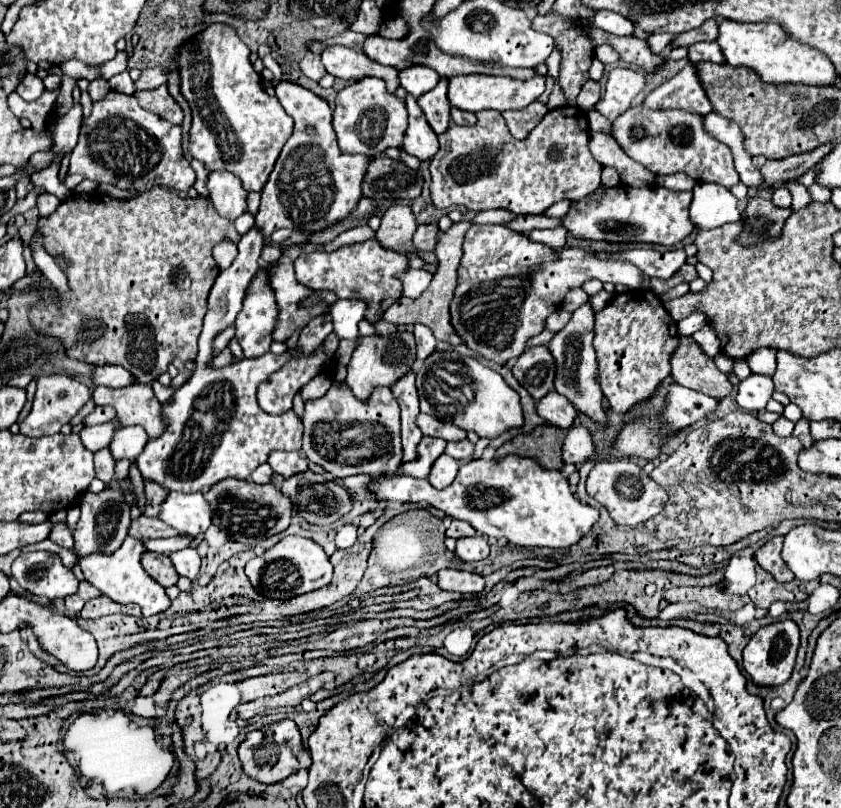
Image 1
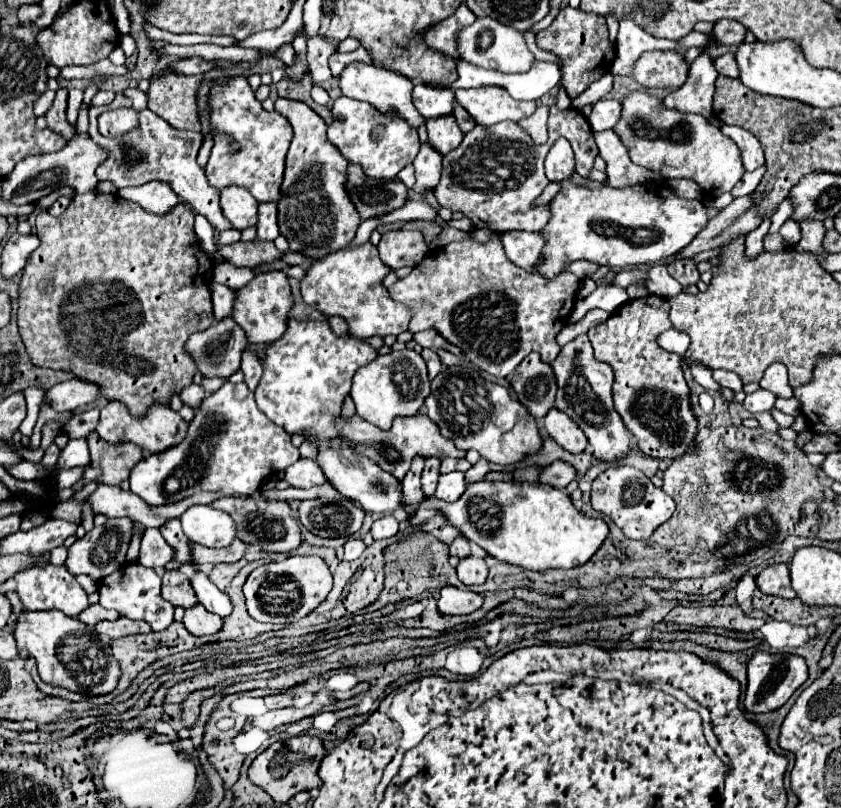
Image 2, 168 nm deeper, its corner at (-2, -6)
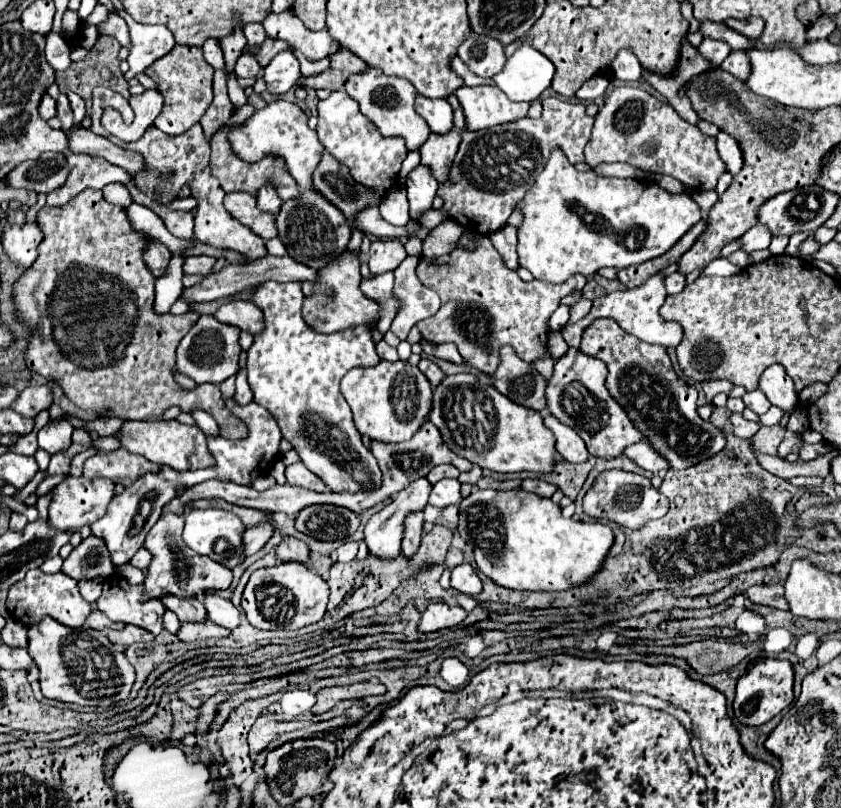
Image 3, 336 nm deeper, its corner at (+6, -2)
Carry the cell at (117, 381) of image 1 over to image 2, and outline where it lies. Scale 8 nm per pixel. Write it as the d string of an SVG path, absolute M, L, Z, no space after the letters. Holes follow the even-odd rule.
M76 378L68 382L60 382L44 392L44 400L50 402L50 406L56 412L72 412L80 406L94 402L98 396L100 396L100 388L96 384L88 384Z

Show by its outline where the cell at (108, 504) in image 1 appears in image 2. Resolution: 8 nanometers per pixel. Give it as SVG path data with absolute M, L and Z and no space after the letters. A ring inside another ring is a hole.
M108 518L108 522L104 526L96 526L92 532L88 532L84 538L76 540L70 546L66 570L74 576L78 576L78 574L92 576L94 580L102 580L104 576L110 576L110 572L116 572L118 568L122 568L122 564L126 560L130 536L132 536L132 520L130 518Z

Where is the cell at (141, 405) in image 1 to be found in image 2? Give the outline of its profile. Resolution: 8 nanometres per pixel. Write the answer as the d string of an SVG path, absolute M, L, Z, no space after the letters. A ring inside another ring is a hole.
M108 402L108 406L100 412L100 422L96 426L98 436L110 444L122 444L122 442L132 442L140 448L144 448L148 454L158 454L164 452L166 448L172 448L174 444L182 442L182 436L186 436L186 422L178 412L166 406L152 406L144 418L132 418L126 410L124 404L120 402Z

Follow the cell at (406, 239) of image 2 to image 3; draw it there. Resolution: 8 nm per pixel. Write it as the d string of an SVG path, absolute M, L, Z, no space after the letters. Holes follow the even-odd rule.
M390 238L390 240L374 240L368 252L368 266L372 274L384 274L388 270L394 270L404 258L406 258L406 248L400 240Z

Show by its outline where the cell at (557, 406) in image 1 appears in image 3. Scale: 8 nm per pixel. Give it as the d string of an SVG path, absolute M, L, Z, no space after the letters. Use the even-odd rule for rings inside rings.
M548 414L544 418L544 426L548 430L552 430L554 440L556 440L556 450L564 460L568 460L568 462L584 462L588 458L588 452L586 452L586 446L582 444L582 438L570 426L554 420L552 414Z

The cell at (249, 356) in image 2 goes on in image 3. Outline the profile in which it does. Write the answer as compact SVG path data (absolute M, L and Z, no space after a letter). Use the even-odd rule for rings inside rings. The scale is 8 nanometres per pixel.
M240 368L236 374L236 400L238 404L248 404L252 400L252 390L246 380L246 368Z

